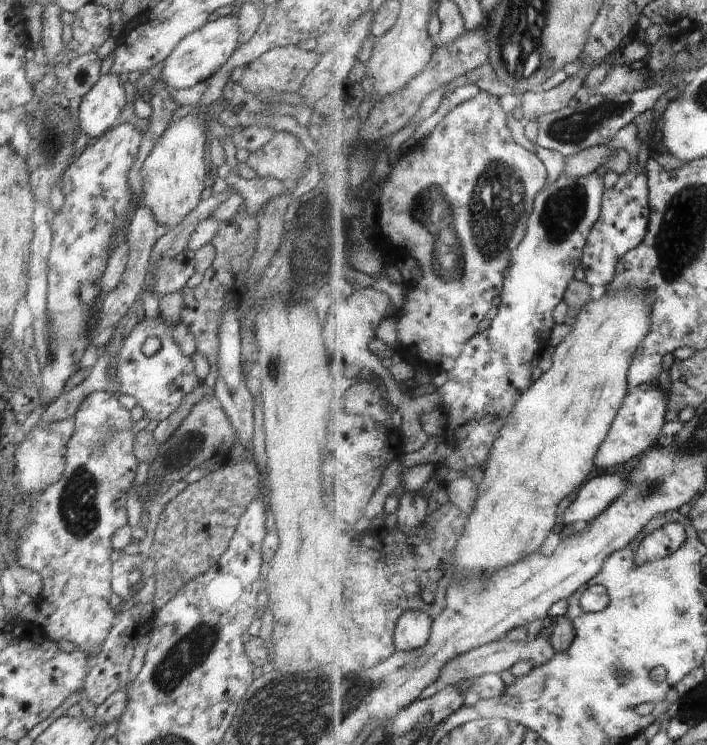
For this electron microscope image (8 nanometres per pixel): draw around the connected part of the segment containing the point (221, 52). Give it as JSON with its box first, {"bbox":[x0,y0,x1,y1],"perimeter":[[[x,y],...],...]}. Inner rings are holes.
{"bbox":[160,12,239,90],"perimeter":[[[233,12],[221,16],[217,20],[208,21],[201,29],[184,37],[174,47],[170,56],[165,58],[164,67],[160,70],[162,80],[168,86],[168,90],[190,88],[218,72],[239,46],[238,25],[237,15]]]}

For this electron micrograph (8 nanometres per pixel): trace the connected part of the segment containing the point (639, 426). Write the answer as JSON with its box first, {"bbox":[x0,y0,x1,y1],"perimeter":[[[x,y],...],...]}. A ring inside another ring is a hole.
{"bbox":[598,388,669,468],"perimeter":[[[662,388],[651,391],[636,389],[630,393],[626,397],[625,404],[622,405],[621,412],[618,413],[617,420],[614,421],[609,437],[598,453],[598,466],[610,468],[610,466],[626,464],[634,458],[640,459],[646,456],[650,450],[658,446],[658,438],[662,436],[668,416],[669,403]]]}

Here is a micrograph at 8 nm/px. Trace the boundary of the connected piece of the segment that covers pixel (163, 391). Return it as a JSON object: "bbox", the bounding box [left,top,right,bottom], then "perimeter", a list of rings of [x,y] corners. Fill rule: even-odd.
{"bbox":[117,316,200,420],"perimeter":[[[161,316],[154,320],[144,319],[138,323],[125,338],[123,347],[118,353],[117,374],[121,390],[126,395],[134,396],[138,405],[144,410],[144,416],[150,420],[164,420],[180,405],[181,400],[199,385],[200,373],[195,358],[184,356],[172,337],[172,327],[167,326]],[[156,336],[161,340],[161,348],[153,356],[142,353],[142,343],[146,338]]]}

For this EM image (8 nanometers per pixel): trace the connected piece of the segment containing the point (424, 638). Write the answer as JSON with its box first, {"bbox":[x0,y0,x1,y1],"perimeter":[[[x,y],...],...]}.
{"bbox":[395,611,434,651],"perimeter":[[[426,611],[406,612],[395,634],[397,650],[415,651],[424,648],[430,642],[434,621]]]}

